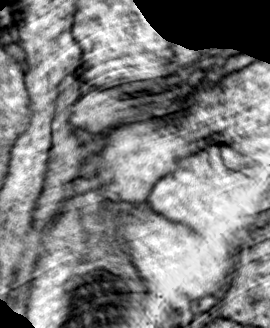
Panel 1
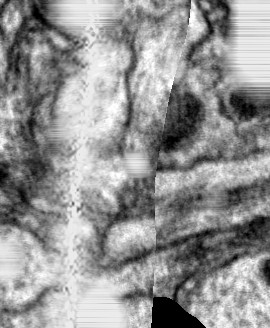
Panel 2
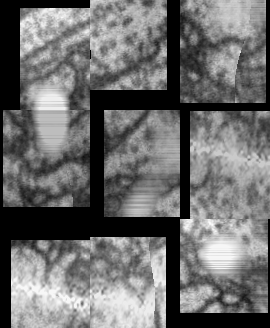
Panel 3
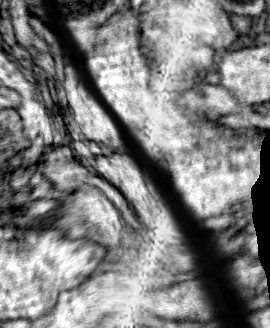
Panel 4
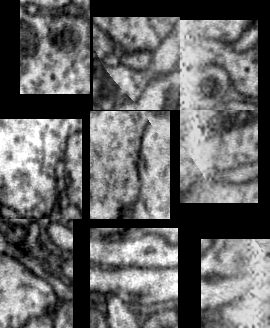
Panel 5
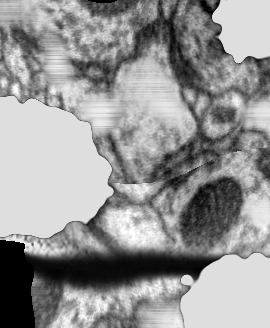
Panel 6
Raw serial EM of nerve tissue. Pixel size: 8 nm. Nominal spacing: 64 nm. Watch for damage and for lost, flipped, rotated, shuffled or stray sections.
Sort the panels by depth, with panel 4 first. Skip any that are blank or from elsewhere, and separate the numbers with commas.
4, 6, 2, 1, 3, 5

